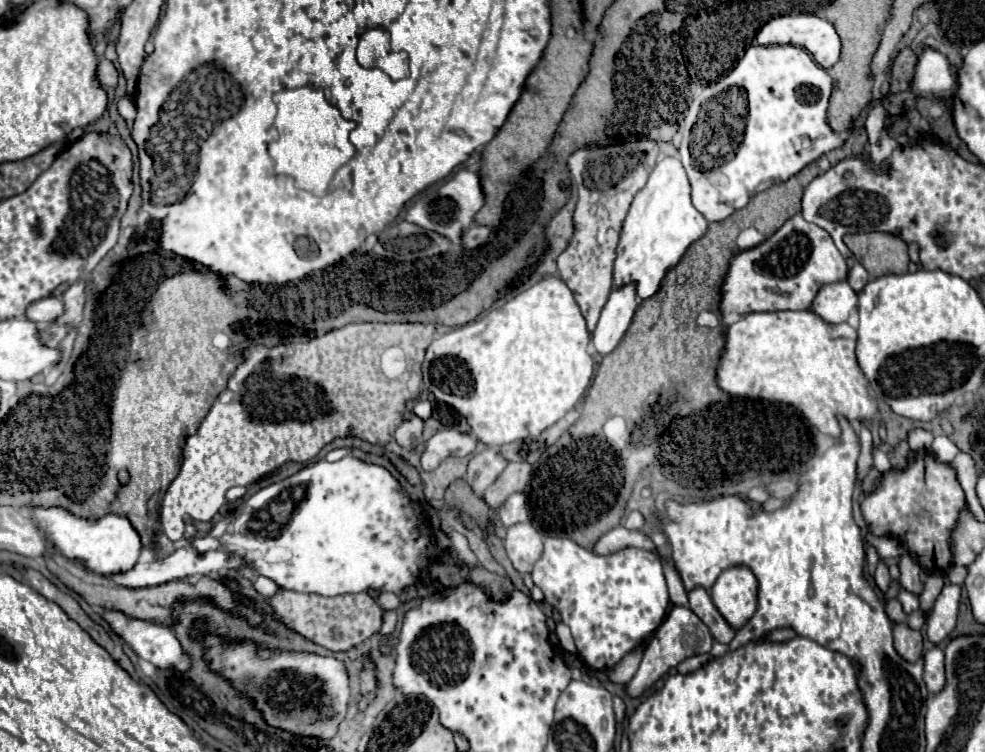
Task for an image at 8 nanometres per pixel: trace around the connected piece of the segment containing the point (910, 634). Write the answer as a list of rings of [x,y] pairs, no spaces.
[[[906,623],[894,625],[894,649],[902,659],[916,663],[922,655],[922,635],[908,629]]]

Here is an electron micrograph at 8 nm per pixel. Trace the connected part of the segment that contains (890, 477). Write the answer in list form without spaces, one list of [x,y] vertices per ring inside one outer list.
[[[928,451],[914,453],[906,469],[882,473],[876,489],[860,503],[862,517],[874,537],[898,539],[910,557],[930,575],[946,575],[952,569],[952,531],[960,513],[966,509],[966,497],[952,463],[942,463]]]

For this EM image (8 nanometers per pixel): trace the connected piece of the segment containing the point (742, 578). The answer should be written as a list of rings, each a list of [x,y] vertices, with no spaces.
[[[736,565],[724,569],[710,589],[712,601],[724,619],[740,629],[756,611],[758,605],[758,581],[750,567]]]

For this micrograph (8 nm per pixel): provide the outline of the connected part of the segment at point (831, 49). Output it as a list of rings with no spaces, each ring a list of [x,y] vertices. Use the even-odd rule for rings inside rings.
[[[786,15],[768,21],[758,31],[756,41],[760,45],[800,45],[808,49],[824,69],[830,69],[840,57],[840,37],[834,25],[812,15]]]

